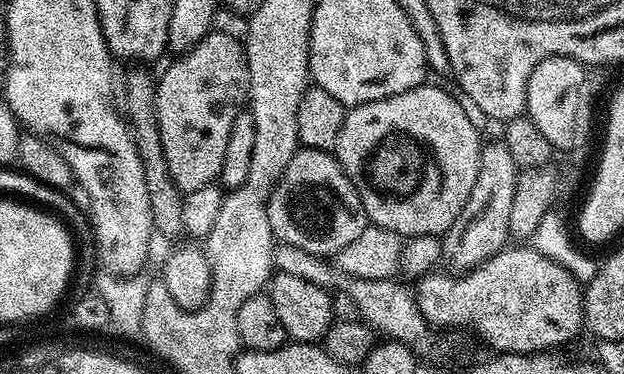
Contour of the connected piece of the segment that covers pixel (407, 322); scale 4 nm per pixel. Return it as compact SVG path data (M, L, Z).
M281 243L272 252L272 262L278 272L294 275L297 279L308 280L314 286L332 292L343 292L350 295L357 305L360 318L377 333L383 333L386 338L400 341L412 347L419 344L429 336L429 326L424 317L415 307L415 294L406 284L398 285L398 280L369 280L357 279L347 276L332 265L326 258L312 255L299 247Z

